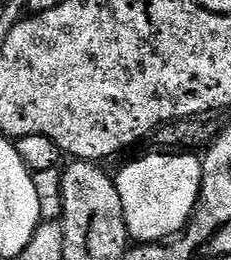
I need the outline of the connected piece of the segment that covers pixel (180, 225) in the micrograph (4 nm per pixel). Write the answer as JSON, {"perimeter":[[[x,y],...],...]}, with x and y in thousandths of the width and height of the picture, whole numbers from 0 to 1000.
{"perimeter":[[[645,592],[558,623],[498,669],[532,769],[558,912],[593,938],[675,938],[784,896],[870,750],[874,612],[835,592]]]}

